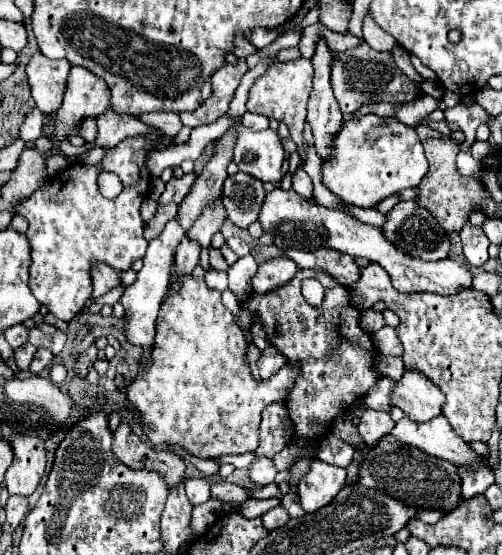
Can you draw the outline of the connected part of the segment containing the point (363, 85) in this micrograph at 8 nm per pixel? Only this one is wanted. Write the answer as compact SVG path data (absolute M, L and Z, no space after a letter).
M368 43L334 55L332 89L344 115L358 111L366 103L408 103L420 93L420 87L396 67L388 51L374 51Z

